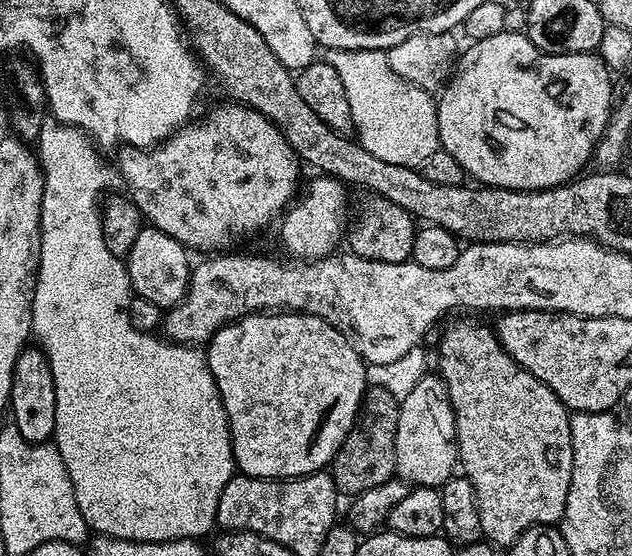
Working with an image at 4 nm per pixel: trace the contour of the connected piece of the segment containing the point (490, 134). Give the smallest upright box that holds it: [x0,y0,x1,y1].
[437,31,615,189]

